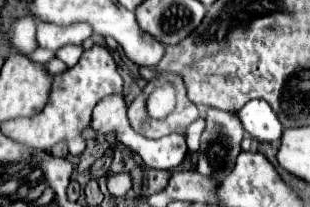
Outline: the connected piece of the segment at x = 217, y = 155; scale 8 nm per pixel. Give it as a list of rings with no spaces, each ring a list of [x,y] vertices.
[[[213,107],[207,109],[205,123],[197,153],[197,171],[223,183],[241,153],[241,139],[245,131],[235,113],[225,113]]]

